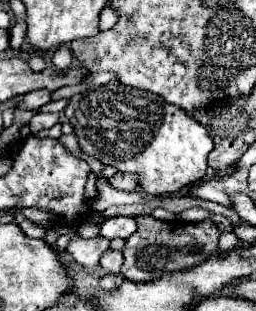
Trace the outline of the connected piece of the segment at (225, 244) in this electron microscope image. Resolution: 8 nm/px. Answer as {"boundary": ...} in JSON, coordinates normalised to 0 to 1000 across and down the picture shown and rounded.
{"boundary":[[[879,746],[859,756],[852,797],[867,810],[895,810],[926,794],[930,778],[934,768],[910,746]]]}

